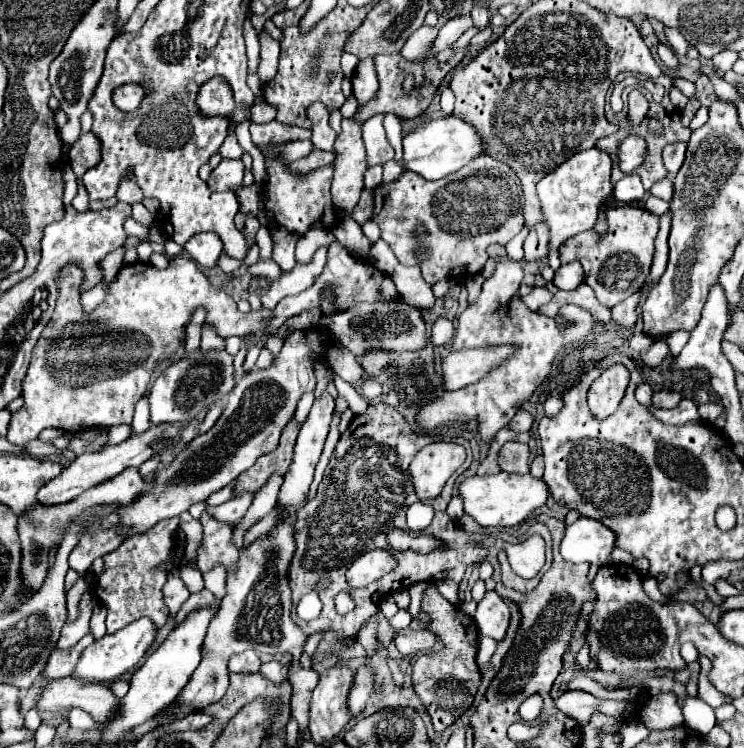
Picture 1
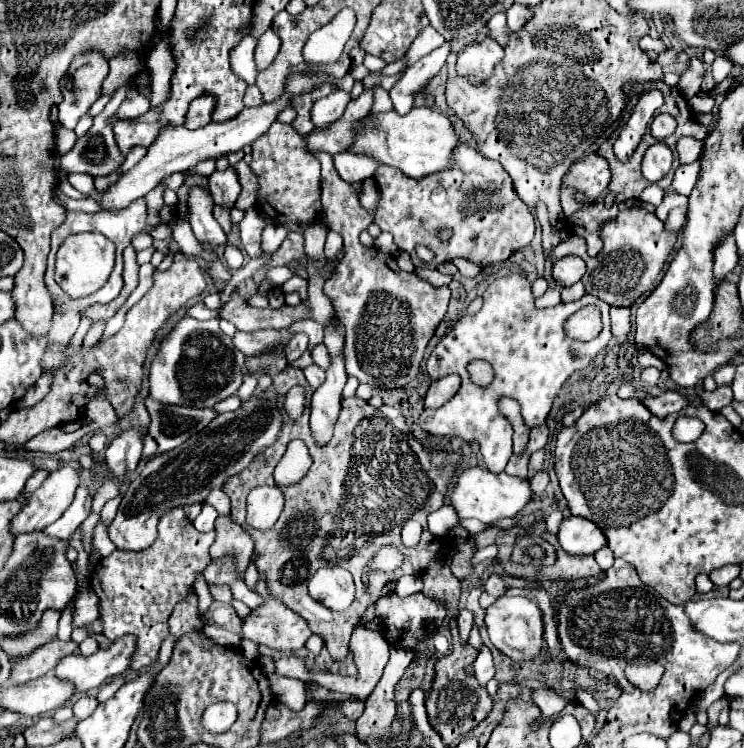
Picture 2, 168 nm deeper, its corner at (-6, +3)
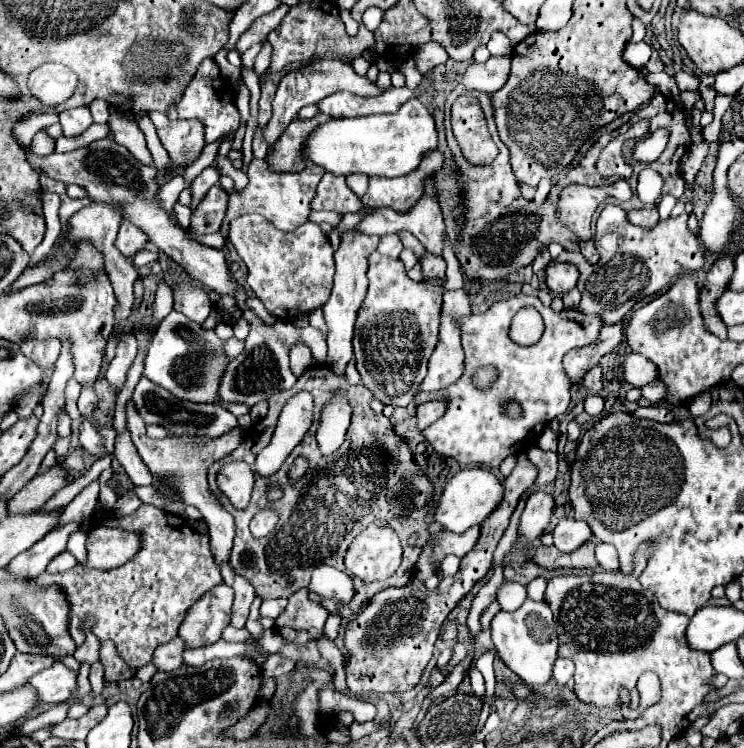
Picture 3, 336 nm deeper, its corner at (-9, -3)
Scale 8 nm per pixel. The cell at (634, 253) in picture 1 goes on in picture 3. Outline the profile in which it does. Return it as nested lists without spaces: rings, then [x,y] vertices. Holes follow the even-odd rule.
[[[607,204],[603,208],[603,212],[599,214],[599,220],[597,220],[595,246],[597,246],[597,250],[601,254],[597,264],[589,264],[583,256],[579,256],[575,252],[567,252],[567,250],[563,250],[557,260],[559,262],[569,262],[579,270],[577,288],[583,294],[581,304],[579,304],[579,312],[599,316],[603,320],[603,324],[619,324],[623,320],[623,316],[635,308],[637,302],[641,302],[643,298],[647,298],[647,296],[651,296],[651,294],[655,294],[655,292],[659,292],[663,288],[667,288],[677,276],[701,270],[701,266],[705,262],[705,248],[699,244],[697,236],[693,236],[689,232],[687,214],[681,214],[679,218],[669,218],[665,222],[659,222],[655,228],[647,230],[647,228],[633,226],[627,220],[627,214],[625,214],[625,210],[621,206]]]

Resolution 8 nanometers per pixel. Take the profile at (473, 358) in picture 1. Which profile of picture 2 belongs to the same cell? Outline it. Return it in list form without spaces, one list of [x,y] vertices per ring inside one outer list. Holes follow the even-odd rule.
[[[448,374],[436,382],[432,382],[432,386],[428,388],[426,396],[424,396],[424,406],[426,408],[438,408],[444,402],[448,402],[460,388],[460,376],[458,374]]]

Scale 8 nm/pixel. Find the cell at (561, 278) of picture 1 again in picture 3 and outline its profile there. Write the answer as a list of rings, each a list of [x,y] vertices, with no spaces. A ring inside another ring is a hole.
[[[551,262],[545,268],[545,284],[551,292],[563,294],[571,288],[575,288],[579,278],[579,272],[573,264],[563,264],[563,262]]]

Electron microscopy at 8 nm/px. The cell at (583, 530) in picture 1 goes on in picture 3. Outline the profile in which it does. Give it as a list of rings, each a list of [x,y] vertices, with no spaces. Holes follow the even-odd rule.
[[[563,518],[555,528],[553,528],[553,544],[561,552],[573,552],[579,548],[583,542],[587,542],[593,534],[591,528],[585,522],[577,522],[573,518]]]

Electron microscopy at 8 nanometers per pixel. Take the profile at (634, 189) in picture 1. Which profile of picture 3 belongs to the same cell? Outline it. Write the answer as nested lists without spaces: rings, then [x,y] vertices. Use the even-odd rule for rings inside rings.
[[[663,194],[661,202],[659,202],[659,206],[657,206],[661,220],[667,220],[667,218],[669,218],[669,214],[671,214],[671,210],[673,210],[675,202],[677,202],[677,200],[675,200],[671,194]]]

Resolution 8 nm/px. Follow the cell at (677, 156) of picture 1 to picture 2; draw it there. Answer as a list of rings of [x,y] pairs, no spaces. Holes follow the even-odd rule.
[[[680,138],[678,144],[676,144],[676,152],[678,152],[678,158],[680,158],[680,164],[692,164],[698,160],[700,152],[702,152],[702,140],[696,140],[696,138]]]

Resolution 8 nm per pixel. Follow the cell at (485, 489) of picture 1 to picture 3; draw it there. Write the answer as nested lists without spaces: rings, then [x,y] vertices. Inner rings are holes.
[[[463,468],[451,480],[447,480],[441,498],[433,508],[433,522],[441,524],[449,532],[461,534],[467,528],[481,524],[485,516],[489,516],[495,510],[501,498],[503,498],[503,486],[493,472],[483,468]]]

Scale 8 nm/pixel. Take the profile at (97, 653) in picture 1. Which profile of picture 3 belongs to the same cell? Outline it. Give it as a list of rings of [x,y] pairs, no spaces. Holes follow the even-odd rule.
[[[57,660],[51,668],[31,676],[31,680],[27,680],[25,686],[35,688],[39,702],[59,704],[75,692],[77,684],[75,684],[75,672],[71,672]]]

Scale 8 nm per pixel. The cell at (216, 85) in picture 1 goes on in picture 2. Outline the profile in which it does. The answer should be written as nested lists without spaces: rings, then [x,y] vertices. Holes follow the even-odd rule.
[[[202,94],[200,98],[196,98],[196,102],[190,104],[190,110],[186,114],[186,124],[184,126],[198,128],[198,126],[210,124],[214,108],[216,108],[216,98],[212,98],[210,94]]]

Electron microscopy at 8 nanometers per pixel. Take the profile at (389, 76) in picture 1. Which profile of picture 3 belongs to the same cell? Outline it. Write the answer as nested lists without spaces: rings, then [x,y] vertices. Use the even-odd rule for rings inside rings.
[[[319,114],[311,120],[301,120],[301,118],[291,120],[281,138],[271,146],[269,154],[265,156],[269,168],[275,172],[301,172],[305,168],[305,158],[301,156],[303,140],[309,136],[309,132],[313,132],[319,124],[327,120],[331,118],[325,114]]]

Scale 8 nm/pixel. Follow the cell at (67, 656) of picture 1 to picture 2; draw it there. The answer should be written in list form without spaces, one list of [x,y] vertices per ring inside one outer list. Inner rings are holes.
[[[54,638],[50,644],[36,648],[32,654],[28,654],[24,658],[14,658],[10,678],[14,682],[28,682],[28,680],[40,678],[40,676],[52,672],[56,668],[56,662],[60,662],[60,658],[74,654],[76,648],[78,648],[78,644],[72,640],[62,642],[62,640]]]

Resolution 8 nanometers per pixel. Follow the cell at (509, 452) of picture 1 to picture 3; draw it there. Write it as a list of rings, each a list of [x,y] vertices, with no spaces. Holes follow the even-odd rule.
[[[533,446],[531,450],[527,450],[527,458],[539,468],[539,476],[537,476],[539,486],[545,486],[555,480],[557,476],[557,454],[555,452],[543,452],[539,446]]]

